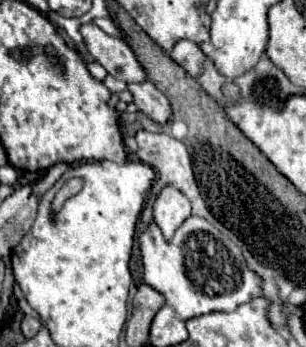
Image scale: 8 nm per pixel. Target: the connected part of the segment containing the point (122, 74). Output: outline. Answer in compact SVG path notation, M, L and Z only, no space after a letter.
M88 22L80 26L80 34L92 58L100 62L108 74L124 82L142 82L146 80L144 68L138 64L130 46L116 36L106 34L96 24Z

